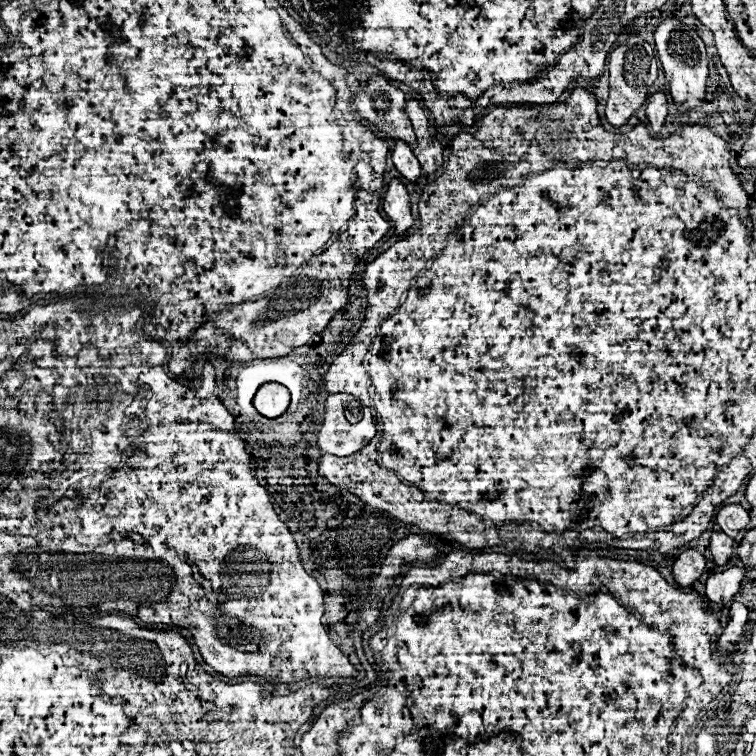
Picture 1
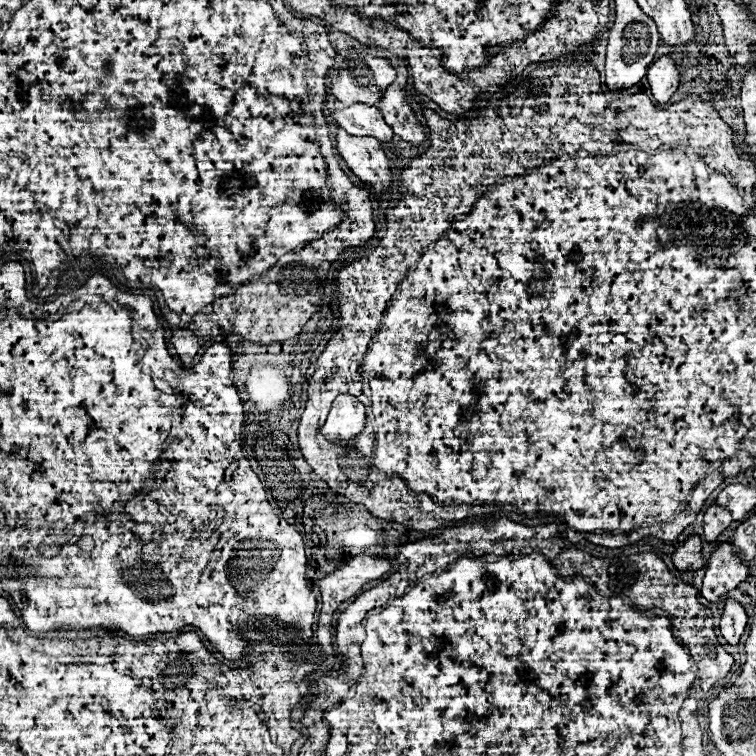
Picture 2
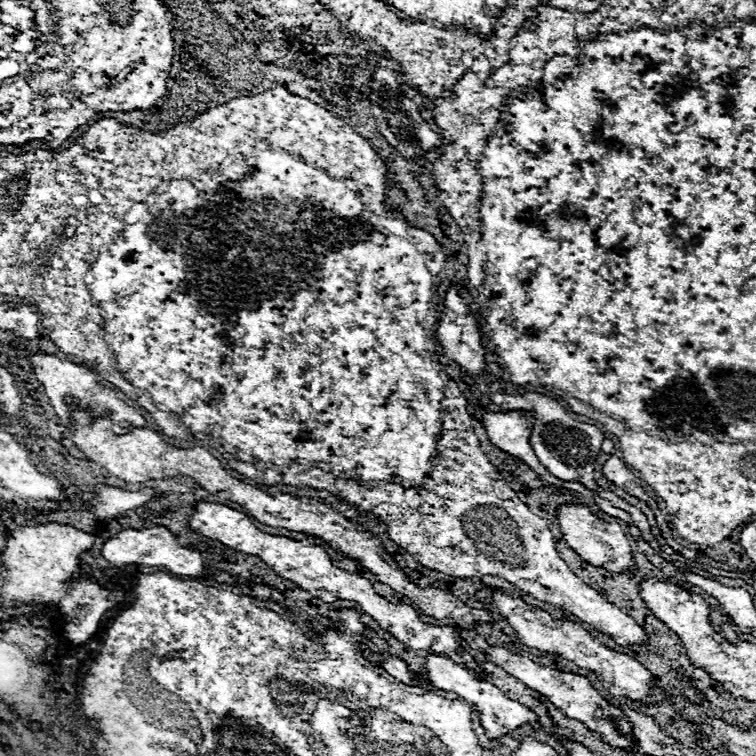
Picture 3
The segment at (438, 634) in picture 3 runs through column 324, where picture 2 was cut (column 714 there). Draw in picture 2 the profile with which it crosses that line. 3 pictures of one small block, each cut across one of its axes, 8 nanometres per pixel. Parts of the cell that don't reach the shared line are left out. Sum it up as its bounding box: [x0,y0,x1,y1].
[700,542,750,602]

